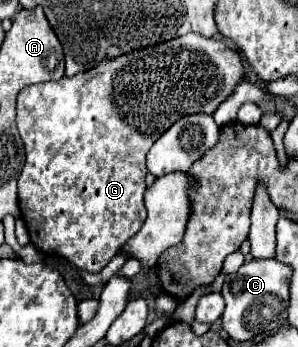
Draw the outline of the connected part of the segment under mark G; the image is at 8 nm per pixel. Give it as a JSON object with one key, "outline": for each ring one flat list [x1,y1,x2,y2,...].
{"outline":[[190,33,150,49,104,61,74,77,24,87,18,95,16,117,26,147,26,165,18,179,18,203,30,233,30,243,36,245,42,255,64,257,90,273,100,273,146,219,144,177,148,173,148,149,180,117,214,113,244,79,244,61,230,43]]}

